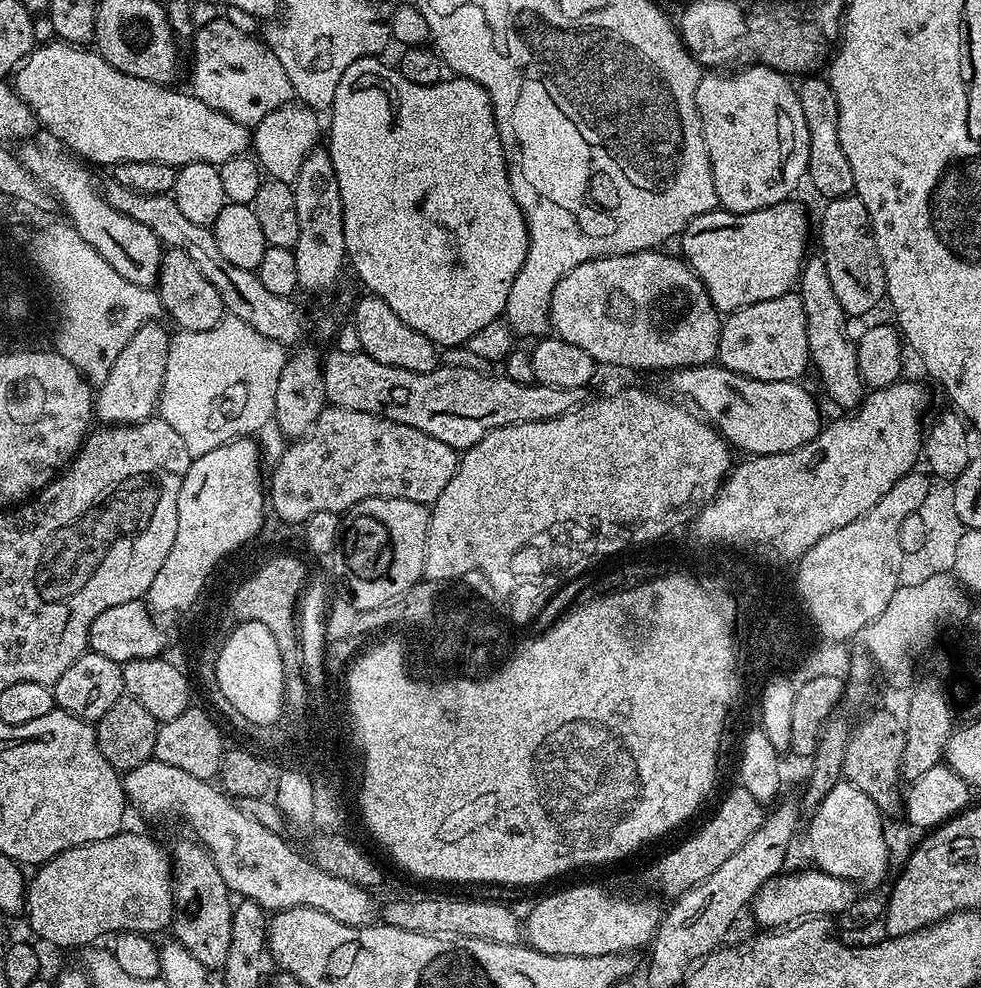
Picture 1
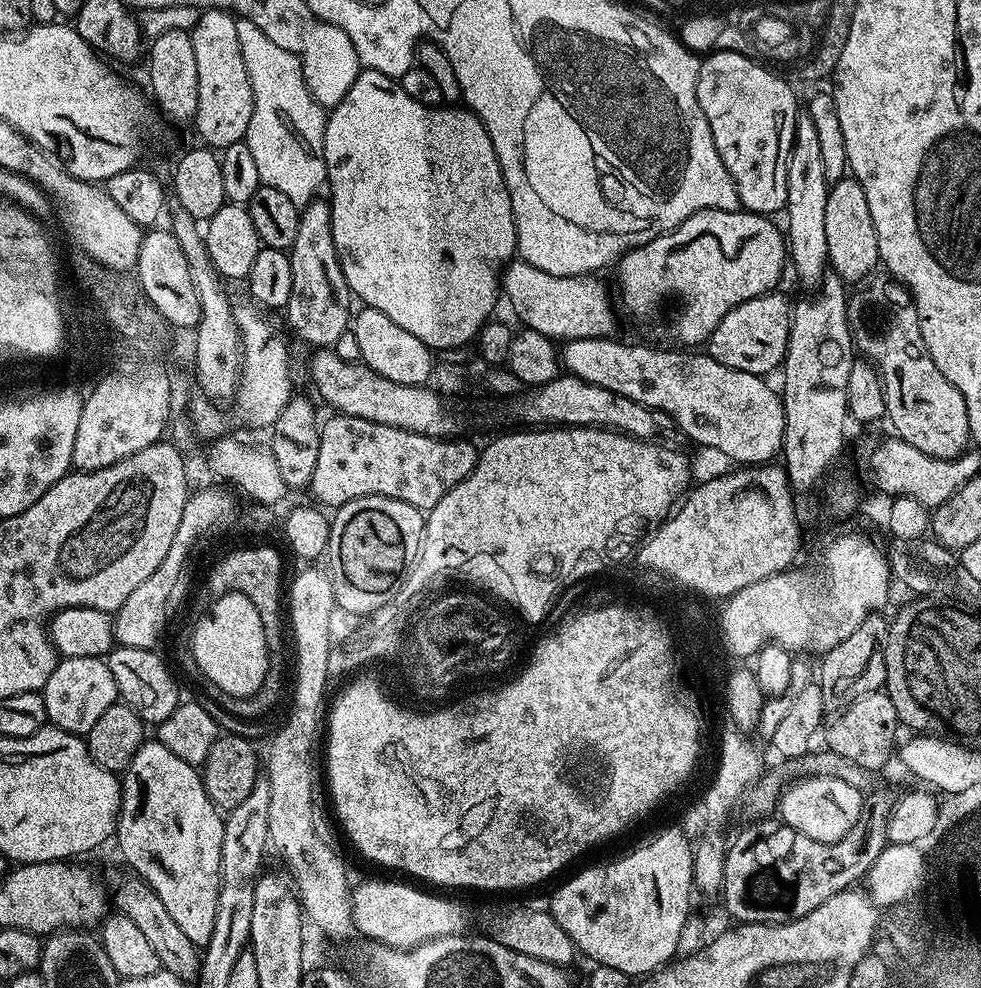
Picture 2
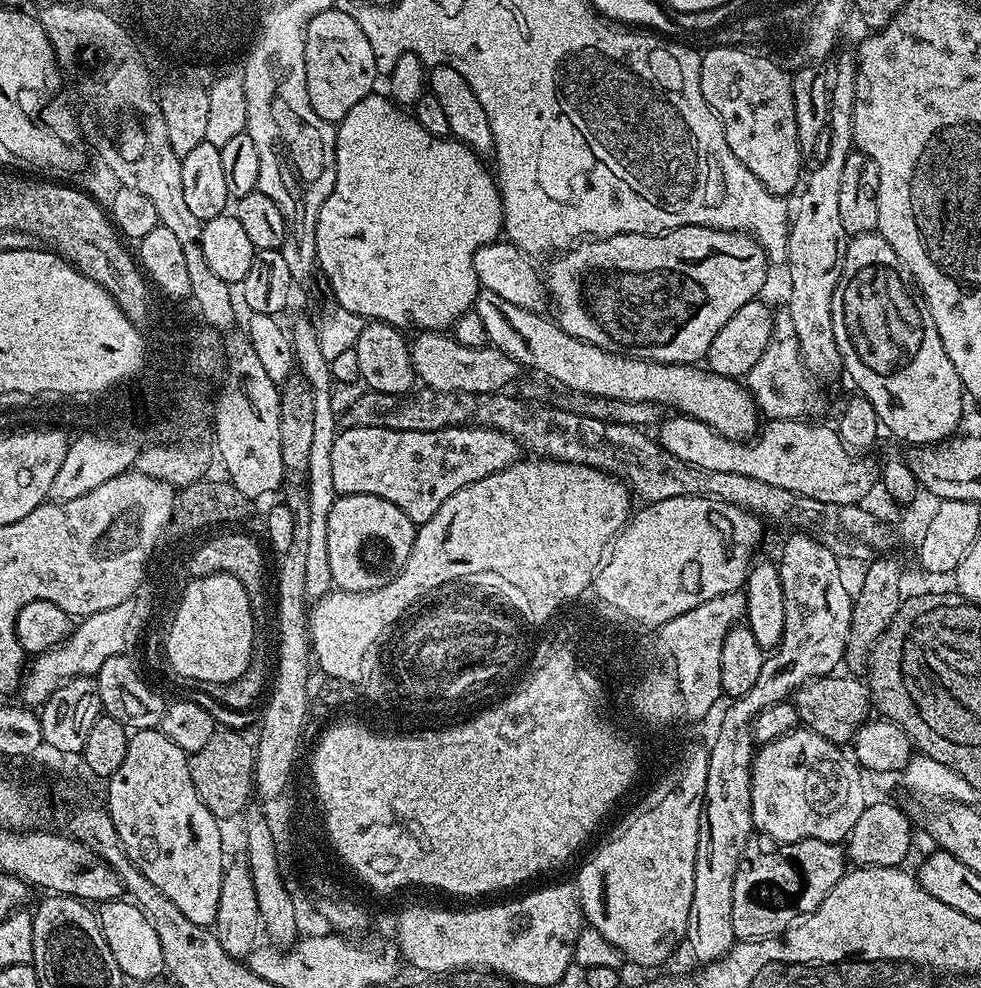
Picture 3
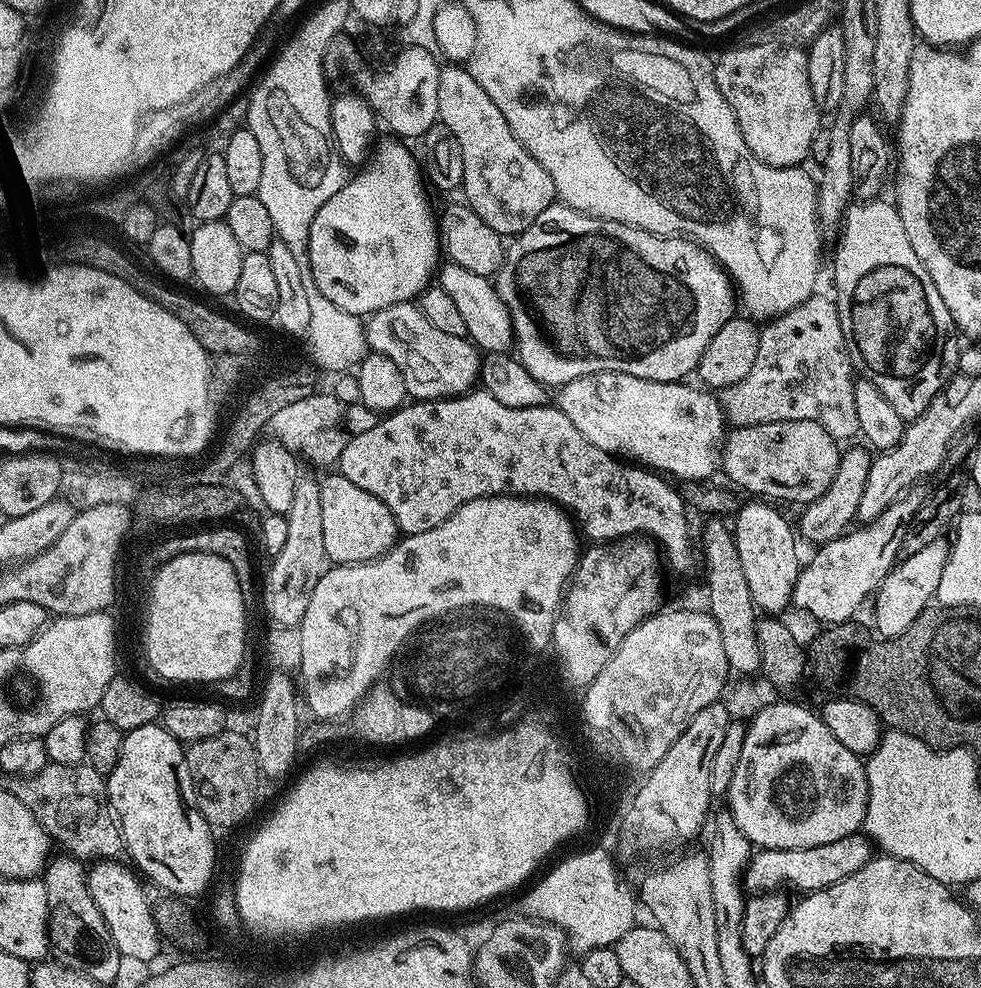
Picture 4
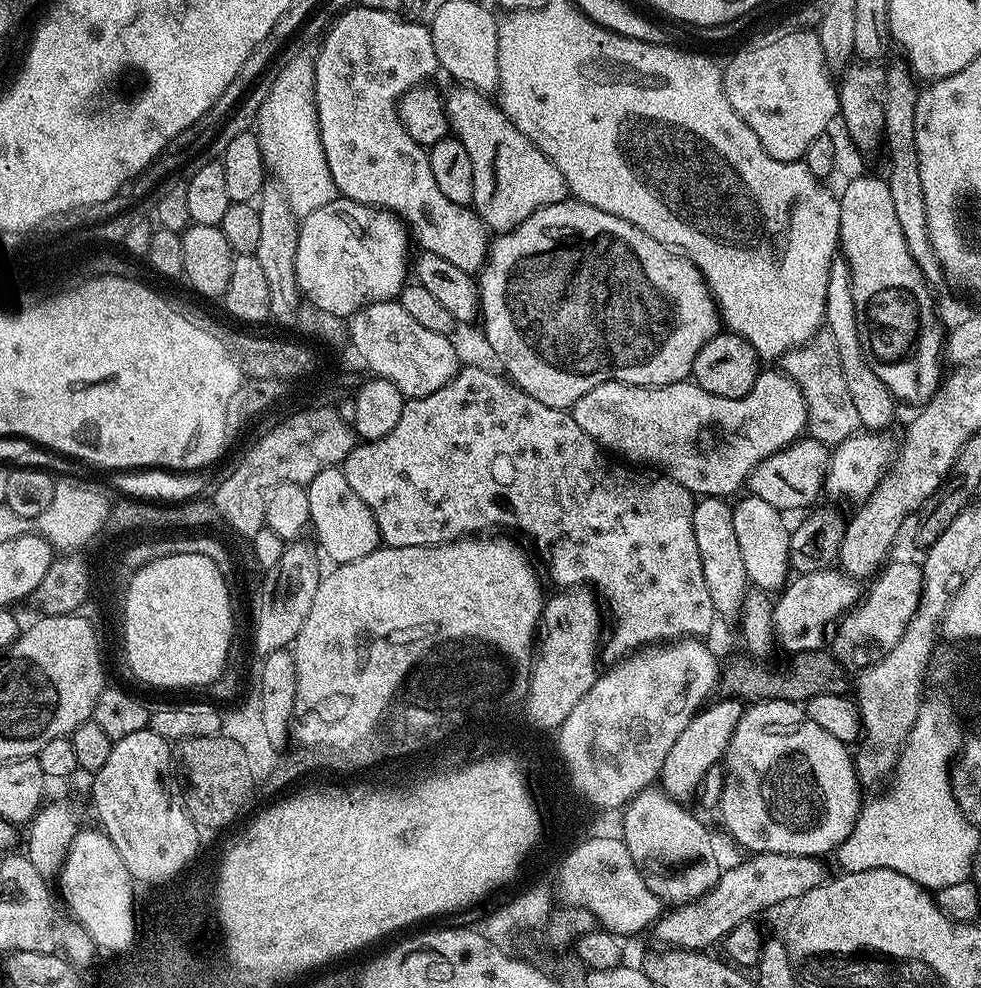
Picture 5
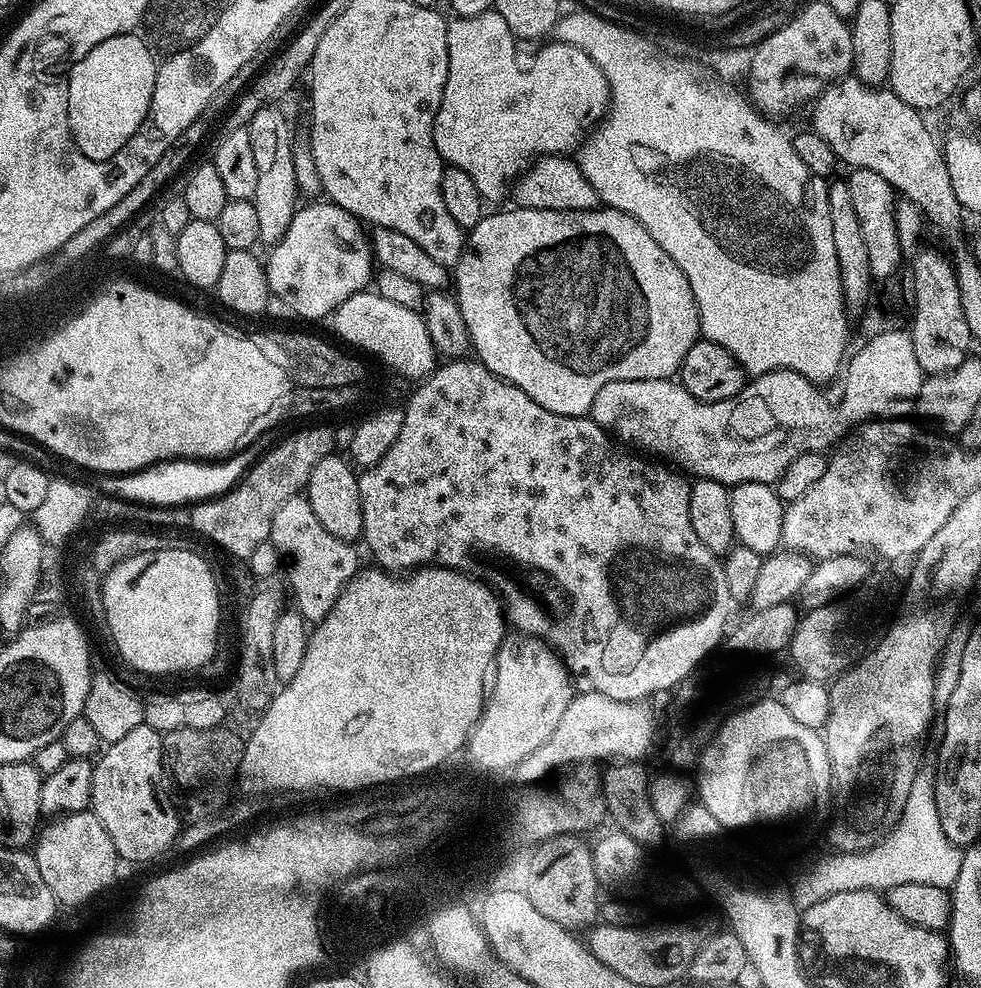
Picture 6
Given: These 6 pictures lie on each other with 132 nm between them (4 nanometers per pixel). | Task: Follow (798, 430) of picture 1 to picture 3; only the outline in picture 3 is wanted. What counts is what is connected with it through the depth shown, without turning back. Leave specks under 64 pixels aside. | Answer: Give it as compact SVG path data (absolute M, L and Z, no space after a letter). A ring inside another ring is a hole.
M477 292L474 310L486 326L491 347L502 350L525 369L533 368L557 380L568 392L602 395L604 398L624 399L632 403L673 404L676 407L673 409L679 413L692 416L731 440L751 440L757 435L757 405L739 379L719 376L704 366L663 364L607 352L566 334L566 330L562 330L555 319L548 317L547 320L540 312L514 306L514 302L506 302L506 298L498 298L498 294L493 292Z

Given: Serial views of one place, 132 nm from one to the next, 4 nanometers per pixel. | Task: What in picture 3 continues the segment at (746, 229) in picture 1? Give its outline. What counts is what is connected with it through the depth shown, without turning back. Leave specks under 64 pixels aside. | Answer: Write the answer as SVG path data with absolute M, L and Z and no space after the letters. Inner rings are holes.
M687 224L681 228L673 228L670 232L662 232L658 236L647 236L646 234L618 234L617 236L601 236L599 238L588 238L567 250L561 251L555 257L556 261L546 272L546 290L549 299L554 300L557 314L554 319L566 334L578 338L582 342L590 342L607 352L617 352L619 356L633 356L639 360L653 360L663 364L691 364L703 361L710 350L710 342L714 342L718 330L730 322L730 314L738 314L746 302L757 299L761 295L764 283L768 280L768 267L770 261L764 247L756 240L755 236L741 232L727 232L721 228L707 228L706 226L694 226Z

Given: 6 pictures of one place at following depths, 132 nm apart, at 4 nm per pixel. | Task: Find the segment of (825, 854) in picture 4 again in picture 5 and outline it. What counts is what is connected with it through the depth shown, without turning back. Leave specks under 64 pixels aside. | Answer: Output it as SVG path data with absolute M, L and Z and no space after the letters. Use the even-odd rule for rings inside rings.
M758 852L747 857L733 868L725 867L718 882L706 894L694 902L681 904L665 911L651 929L653 936L664 950L681 952L704 952L711 944L719 945L725 936L734 930L734 926L747 924L763 908L776 908L779 904L791 905L824 883L823 859L815 856L795 856L794 854L774 854Z

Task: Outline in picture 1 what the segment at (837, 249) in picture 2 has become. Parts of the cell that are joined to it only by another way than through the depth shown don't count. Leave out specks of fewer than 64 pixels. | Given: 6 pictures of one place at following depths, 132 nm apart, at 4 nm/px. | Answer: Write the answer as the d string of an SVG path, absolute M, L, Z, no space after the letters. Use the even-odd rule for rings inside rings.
M843 196L827 201L820 216L819 255L826 262L826 274L838 302L842 302L849 317L864 316L879 306L886 296L886 274L878 246L874 242L872 223L866 214L866 206L857 196Z

